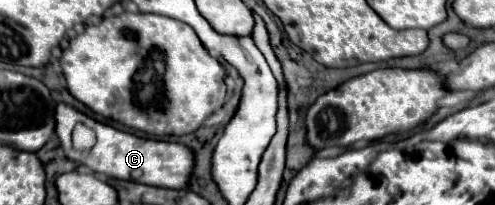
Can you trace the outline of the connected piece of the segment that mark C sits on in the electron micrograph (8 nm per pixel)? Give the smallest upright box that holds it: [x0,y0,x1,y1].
[55,104,193,188]

